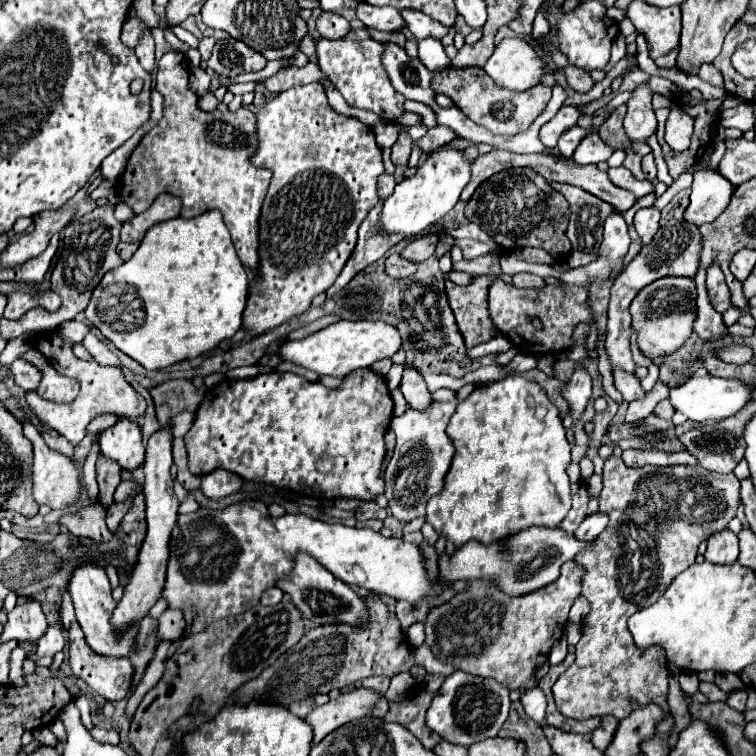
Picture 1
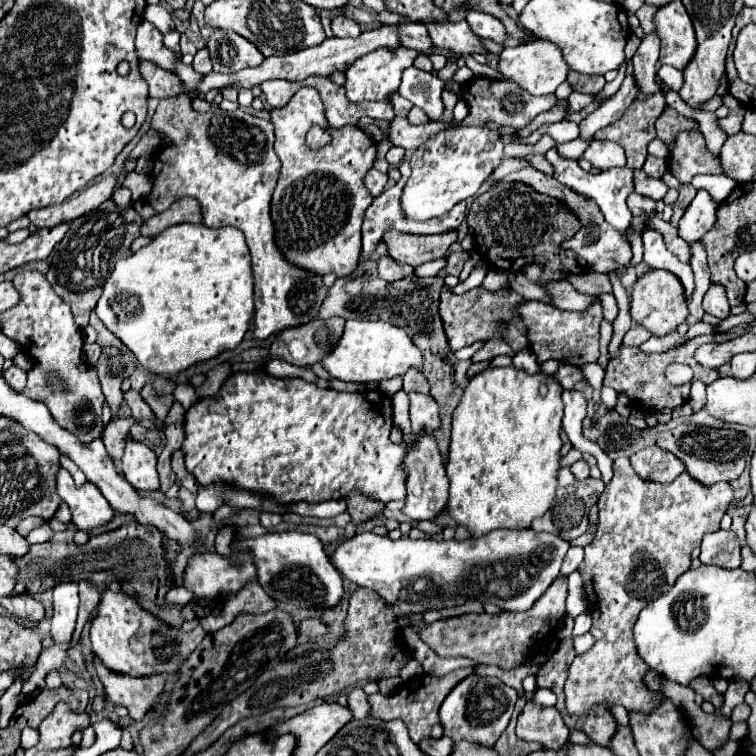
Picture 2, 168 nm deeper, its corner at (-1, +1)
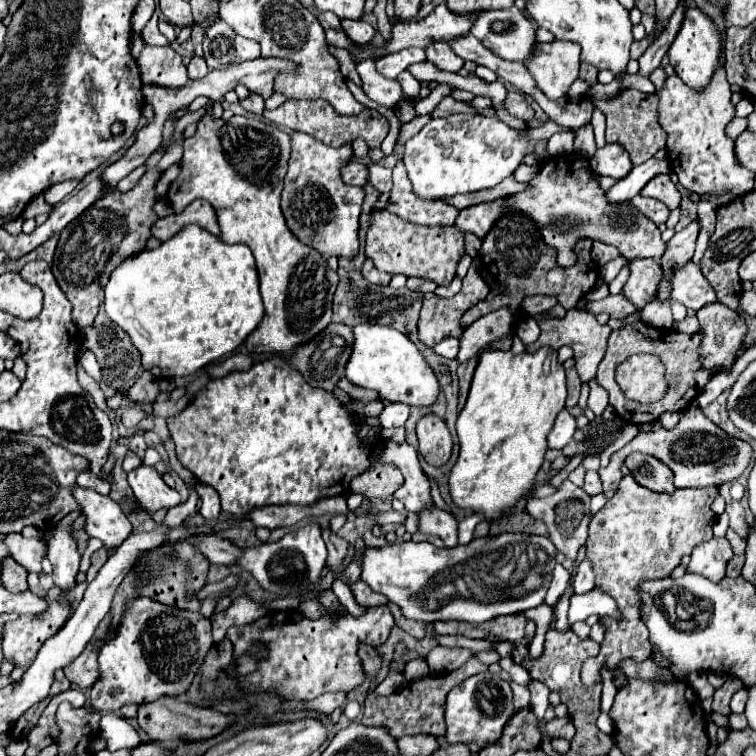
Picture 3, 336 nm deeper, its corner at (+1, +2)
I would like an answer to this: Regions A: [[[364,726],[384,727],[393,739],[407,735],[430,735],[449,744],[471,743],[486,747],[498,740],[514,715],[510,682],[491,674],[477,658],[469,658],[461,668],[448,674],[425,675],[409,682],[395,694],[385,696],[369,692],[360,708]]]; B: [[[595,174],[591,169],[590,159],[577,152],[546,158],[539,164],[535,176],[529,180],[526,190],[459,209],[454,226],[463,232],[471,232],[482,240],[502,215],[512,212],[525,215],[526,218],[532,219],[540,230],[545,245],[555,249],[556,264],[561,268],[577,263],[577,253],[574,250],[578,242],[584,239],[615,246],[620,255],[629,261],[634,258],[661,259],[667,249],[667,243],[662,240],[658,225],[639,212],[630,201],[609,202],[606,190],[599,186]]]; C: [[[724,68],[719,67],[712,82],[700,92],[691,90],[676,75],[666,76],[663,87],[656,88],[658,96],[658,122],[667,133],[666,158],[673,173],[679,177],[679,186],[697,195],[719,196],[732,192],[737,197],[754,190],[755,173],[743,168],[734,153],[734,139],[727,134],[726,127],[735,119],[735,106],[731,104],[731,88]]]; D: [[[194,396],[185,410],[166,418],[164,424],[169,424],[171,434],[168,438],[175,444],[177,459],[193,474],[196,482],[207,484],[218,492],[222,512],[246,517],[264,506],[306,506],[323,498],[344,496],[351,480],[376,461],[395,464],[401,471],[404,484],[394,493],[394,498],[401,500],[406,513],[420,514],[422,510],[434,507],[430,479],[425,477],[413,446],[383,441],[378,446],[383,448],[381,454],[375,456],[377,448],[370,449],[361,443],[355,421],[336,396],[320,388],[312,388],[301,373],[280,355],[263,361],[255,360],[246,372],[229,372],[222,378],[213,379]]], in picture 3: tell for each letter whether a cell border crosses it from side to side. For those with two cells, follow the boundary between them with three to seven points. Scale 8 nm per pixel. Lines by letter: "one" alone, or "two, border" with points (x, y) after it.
A: two, border (487, 671), (485, 670), (466, 677), (448, 692), (444, 703), (445, 733), (442, 738)
B: one
C: one
D: one

